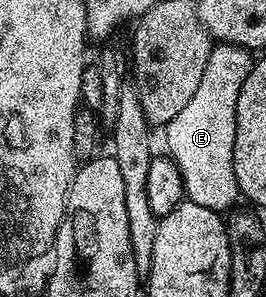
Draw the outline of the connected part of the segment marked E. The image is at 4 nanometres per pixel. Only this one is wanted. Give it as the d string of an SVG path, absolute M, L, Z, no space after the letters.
M218 66L207 68L193 98L189 98L189 103L185 105L185 110L181 110L181 114L177 114L177 118L165 126L166 151L181 174L186 199L192 200L197 206L205 206L205 210L220 214L226 213L226 208L234 209L235 199L241 196L237 174L233 170L240 83L240 73Z

